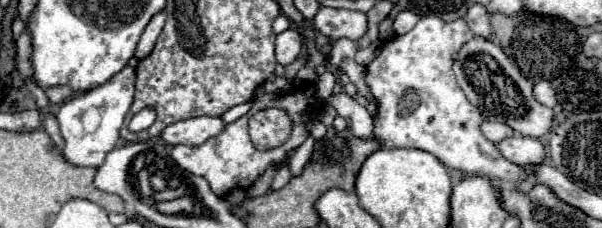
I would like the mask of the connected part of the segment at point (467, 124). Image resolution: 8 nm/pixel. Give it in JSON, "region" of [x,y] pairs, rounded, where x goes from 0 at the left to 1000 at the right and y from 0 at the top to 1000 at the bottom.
{"region":[[[703,70],[686,132],[636,184],[623,263],[606,289],[606,360],[626,439],[623,596],[640,649],[696,649],[726,684],[739,728],[859,807],[875,754],[842,711],[799,579],[802,500],[782,465],[762,386],[752,272],[782,149],[772,88],[739,96],[729,70]]]}

